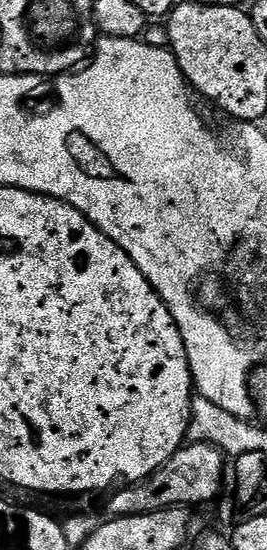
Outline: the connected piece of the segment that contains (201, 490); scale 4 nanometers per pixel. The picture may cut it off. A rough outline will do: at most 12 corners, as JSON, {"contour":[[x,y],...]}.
{"contour":[[189,441],[148,478],[109,493],[108,514],[215,503],[226,455]]}

